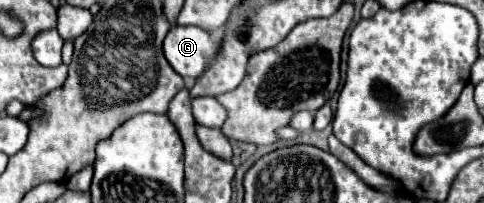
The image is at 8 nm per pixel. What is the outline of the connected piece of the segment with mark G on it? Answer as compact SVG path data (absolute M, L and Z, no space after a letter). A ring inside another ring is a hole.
M172 25L164 39L164 55L172 69L182 77L200 77L216 53L222 39L214 39L200 27Z

